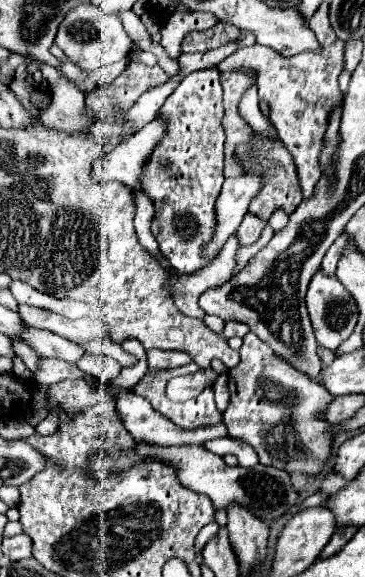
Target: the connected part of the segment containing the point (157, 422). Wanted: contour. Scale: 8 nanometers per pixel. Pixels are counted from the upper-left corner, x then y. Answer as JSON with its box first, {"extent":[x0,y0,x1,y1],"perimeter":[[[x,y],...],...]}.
{"extent":[109,386,228,446],"perimeter":[[[117,386],[109,388],[111,394],[115,394],[115,408],[117,414],[125,426],[125,430],[129,434],[133,434],[135,440],[143,440],[149,444],[157,444],[157,446],[182,446],[182,445],[200,445],[202,442],[216,438],[228,436],[228,430],[223,422],[217,422],[213,426],[203,426],[194,430],[183,430],[179,426],[175,426],[171,420],[163,418],[159,412],[155,412],[149,402],[145,398],[139,398],[139,394],[131,394],[129,390],[121,390]]]}

